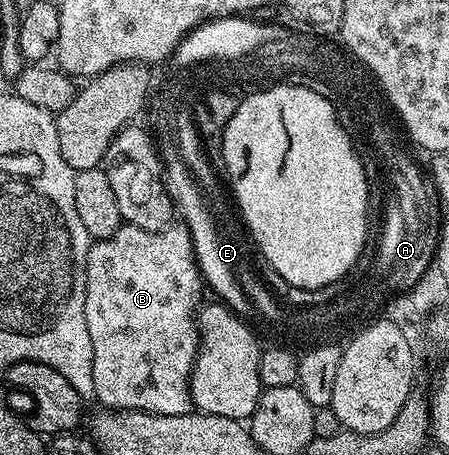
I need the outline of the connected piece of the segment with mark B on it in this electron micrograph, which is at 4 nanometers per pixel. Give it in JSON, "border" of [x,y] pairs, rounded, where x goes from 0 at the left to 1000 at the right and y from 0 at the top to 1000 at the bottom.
{"border":[[[276,495],[252,512],[252,521],[205,532],[194,567],[194,607],[189,609],[189,714],[198,714],[198,749],[207,749],[207,855],[212,877],[229,884],[232,897],[252,903],[321,903],[343,912],[428,910],[425,813],[434,800],[434,778],[443,771],[443,703],[439,686],[454,664],[457,615],[445,602],[443,578],[434,560],[432,530],[414,495],[383,495],[365,508],[325,508],[290,495]]]}

